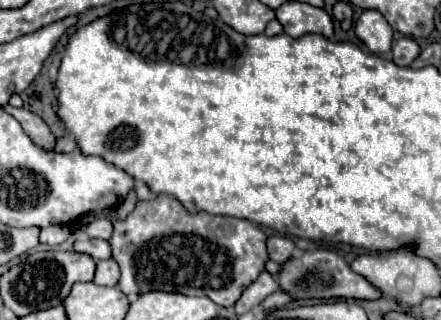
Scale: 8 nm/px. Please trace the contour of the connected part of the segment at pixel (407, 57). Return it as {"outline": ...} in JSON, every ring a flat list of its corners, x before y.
{"outline":[[400,37,392,47,396,65,410,65,418,57,418,53,420,53,420,47,412,37]]}

